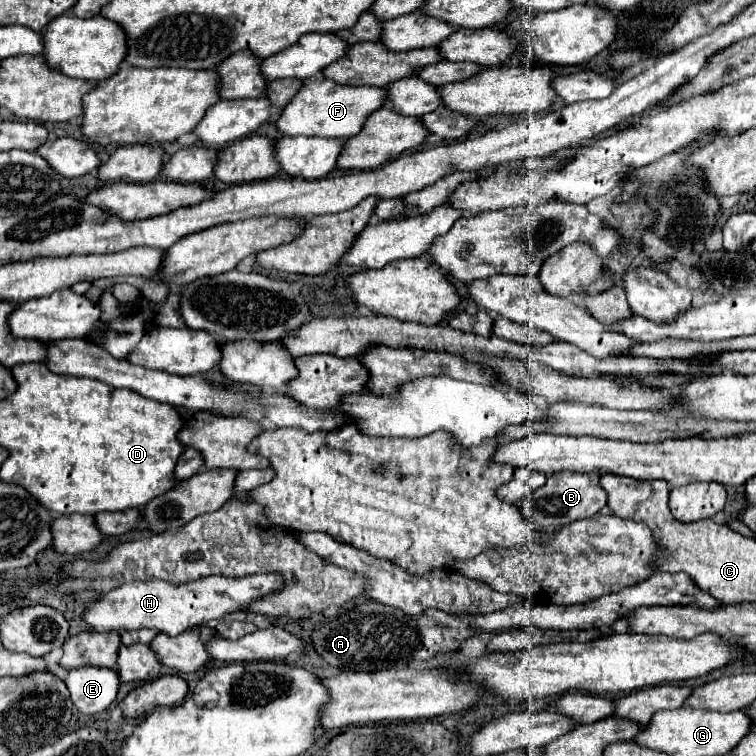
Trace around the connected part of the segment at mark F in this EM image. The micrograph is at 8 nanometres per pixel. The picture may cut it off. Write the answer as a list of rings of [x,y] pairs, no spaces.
[[[307,79],[299,93],[283,107],[275,127],[283,135],[307,135],[307,137],[337,137],[347,139],[361,131],[369,113],[383,105],[385,91],[379,87],[347,87],[329,79]]]

